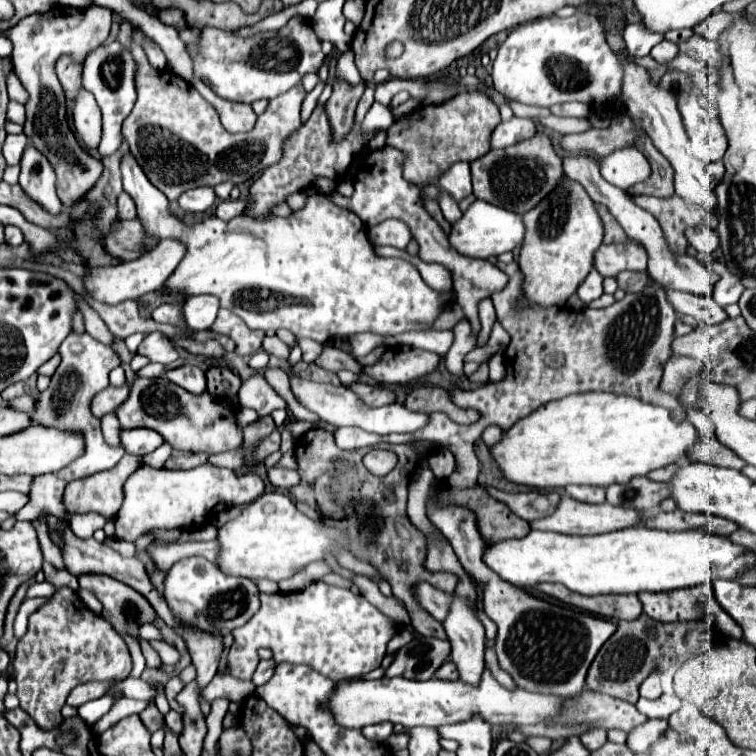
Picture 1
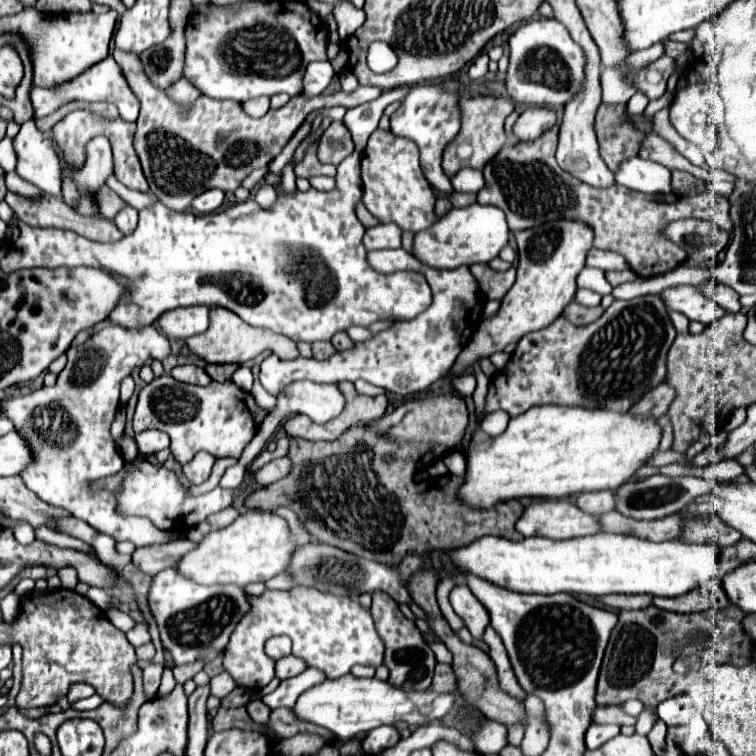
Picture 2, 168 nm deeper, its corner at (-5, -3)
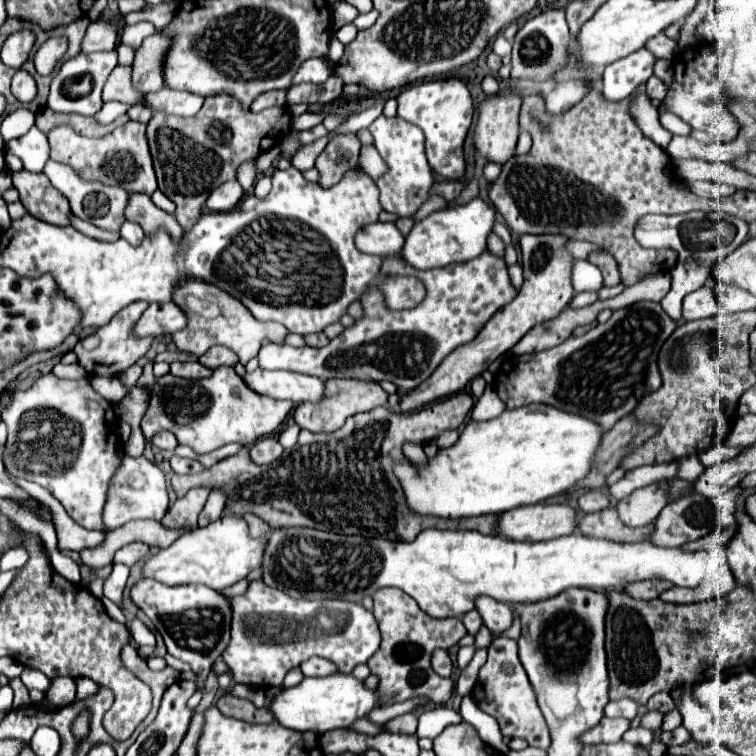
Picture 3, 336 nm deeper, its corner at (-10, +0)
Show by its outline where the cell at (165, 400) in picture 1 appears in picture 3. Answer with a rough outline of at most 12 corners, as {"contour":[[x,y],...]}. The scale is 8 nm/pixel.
{"contour":[[231,367],[167,373],[141,419],[197,455],[275,433],[291,409]]}

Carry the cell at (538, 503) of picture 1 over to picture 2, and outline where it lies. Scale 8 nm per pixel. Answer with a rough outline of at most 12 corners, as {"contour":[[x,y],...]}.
{"contour":[[450,450],[442,460],[450,474],[464,476],[462,450]]}

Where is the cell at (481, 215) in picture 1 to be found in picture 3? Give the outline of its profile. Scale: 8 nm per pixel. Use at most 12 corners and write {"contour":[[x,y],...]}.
{"contour":[[481,197],[413,225],[401,251],[417,269],[487,251],[495,209]]}

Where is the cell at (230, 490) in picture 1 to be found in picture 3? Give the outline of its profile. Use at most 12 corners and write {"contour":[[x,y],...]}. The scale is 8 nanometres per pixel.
{"contour":[[125,455],[111,481],[103,523],[161,521],[165,473]]}

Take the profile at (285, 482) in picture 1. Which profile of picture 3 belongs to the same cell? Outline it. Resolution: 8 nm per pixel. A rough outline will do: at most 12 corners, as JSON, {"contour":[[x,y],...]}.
{"contour":[[263,437],[249,449],[253,463],[269,465],[283,455],[275,437]]}

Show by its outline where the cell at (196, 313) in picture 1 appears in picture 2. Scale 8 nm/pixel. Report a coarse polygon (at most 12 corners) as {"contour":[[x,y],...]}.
{"contour":[[208,306],[174,308],[156,320],[170,338],[188,338],[208,328]]}

